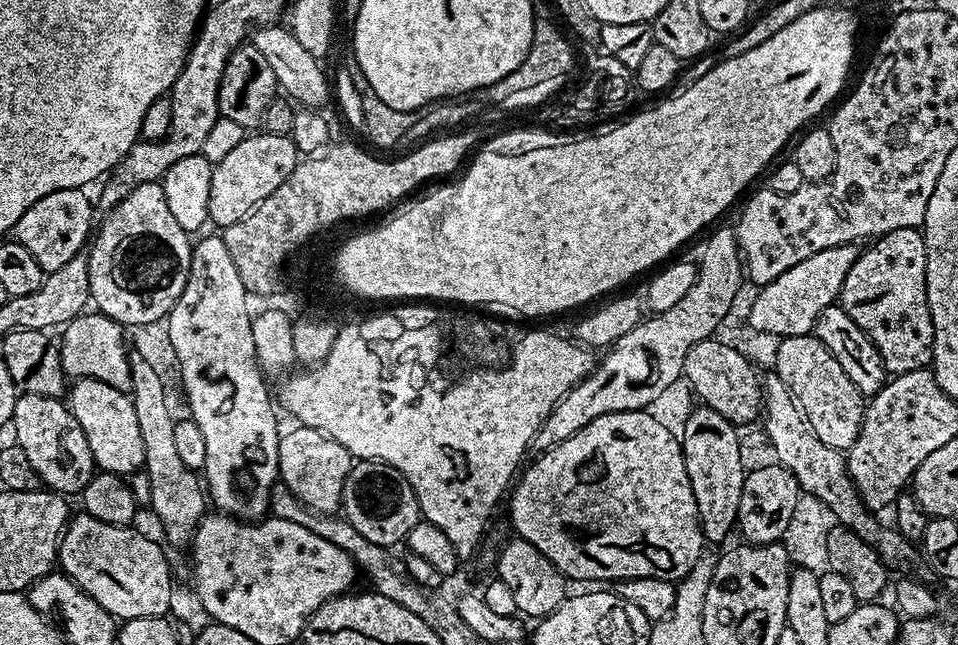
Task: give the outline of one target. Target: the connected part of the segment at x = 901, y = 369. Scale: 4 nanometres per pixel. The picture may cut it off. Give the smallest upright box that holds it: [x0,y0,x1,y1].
[841,228,934,376]

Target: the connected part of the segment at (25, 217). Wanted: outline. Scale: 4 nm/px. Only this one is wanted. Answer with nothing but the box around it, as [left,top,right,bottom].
[14,188,94,273]

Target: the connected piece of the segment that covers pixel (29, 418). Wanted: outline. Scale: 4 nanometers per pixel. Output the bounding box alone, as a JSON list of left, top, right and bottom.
[10,392,97,494]

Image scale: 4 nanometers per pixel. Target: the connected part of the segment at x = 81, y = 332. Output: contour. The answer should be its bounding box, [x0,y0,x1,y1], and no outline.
[58,310,131,393]

